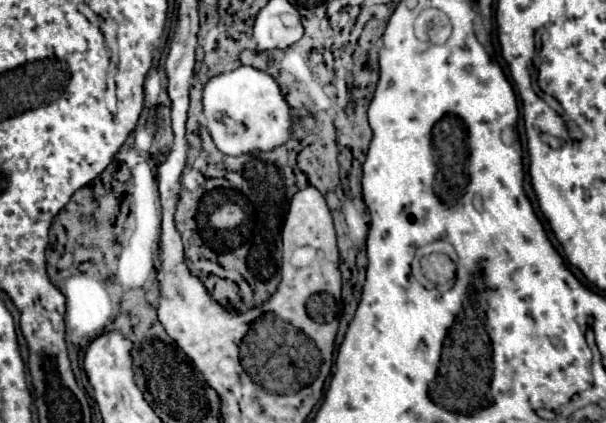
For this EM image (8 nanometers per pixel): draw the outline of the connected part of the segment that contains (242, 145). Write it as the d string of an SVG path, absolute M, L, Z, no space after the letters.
M240 66L208 80L204 88L204 116L216 148L228 156L270 152L292 138L292 114L278 82L252 66Z

